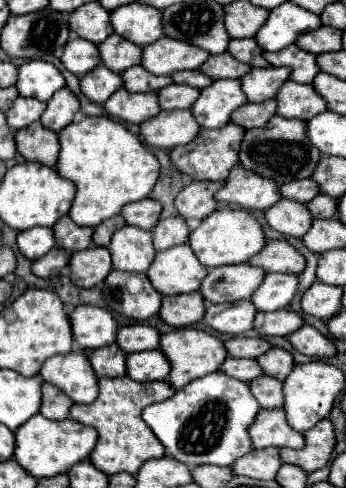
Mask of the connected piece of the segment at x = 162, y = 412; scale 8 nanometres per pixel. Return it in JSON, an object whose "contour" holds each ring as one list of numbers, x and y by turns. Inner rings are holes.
{"contour":[[221,372,207,374,189,382,183,390,175,392,169,400,151,404,143,410,143,420,165,446,167,454,189,468,201,464,231,466,237,458,251,450,247,426,259,412,257,400,251,396,249,386,241,380,223,376],[213,432,213,446,211,446]]}

